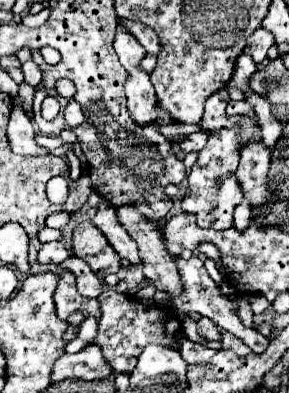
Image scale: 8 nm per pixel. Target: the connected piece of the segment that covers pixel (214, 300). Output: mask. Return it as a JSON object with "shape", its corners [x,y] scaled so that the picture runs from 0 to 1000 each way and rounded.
{"shape":[[[602,654],[602,664],[609,664],[616,684],[623,684],[623,705],[630,705],[630,725],[637,725],[637,766],[602,766],[602,771],[595,771],[609,802],[616,802],[616,807],[637,807],[644,796],[678,791],[678,796],[692,796],[692,802],[706,802],[706,807],[720,807],[720,812],[734,812],[761,837],[782,837],[782,842],[796,842],[803,852],[817,852],[824,863],[837,863],[872,893],[907,898],[907,893],[920,888],[920,878],[927,878],[927,863],[920,863],[900,842],[837,827],[837,817],[830,817],[824,802],[817,802],[817,786],[810,786],[803,761],[789,761],[782,751],[761,746],[754,725],[727,710],[720,690],[706,684],[699,659],[651,659],[651,664],[644,664],[644,659],[630,659],[630,654]]]}

